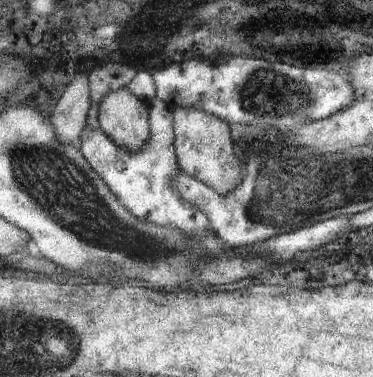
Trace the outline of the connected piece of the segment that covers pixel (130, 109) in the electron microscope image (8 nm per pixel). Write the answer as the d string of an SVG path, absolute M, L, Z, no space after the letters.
M123 88L108 94L100 104L100 128L131 153L138 153L151 140L150 105Z

